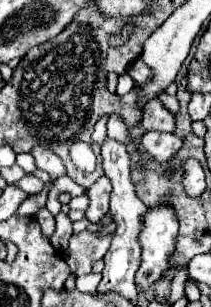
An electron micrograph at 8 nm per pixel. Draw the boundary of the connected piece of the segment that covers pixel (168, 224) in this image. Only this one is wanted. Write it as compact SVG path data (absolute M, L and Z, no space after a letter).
M156 203L142 215L140 245L142 265L136 271L136 285L140 291L152 289L164 277L170 267L170 257L176 251L178 219L176 211L168 203Z

